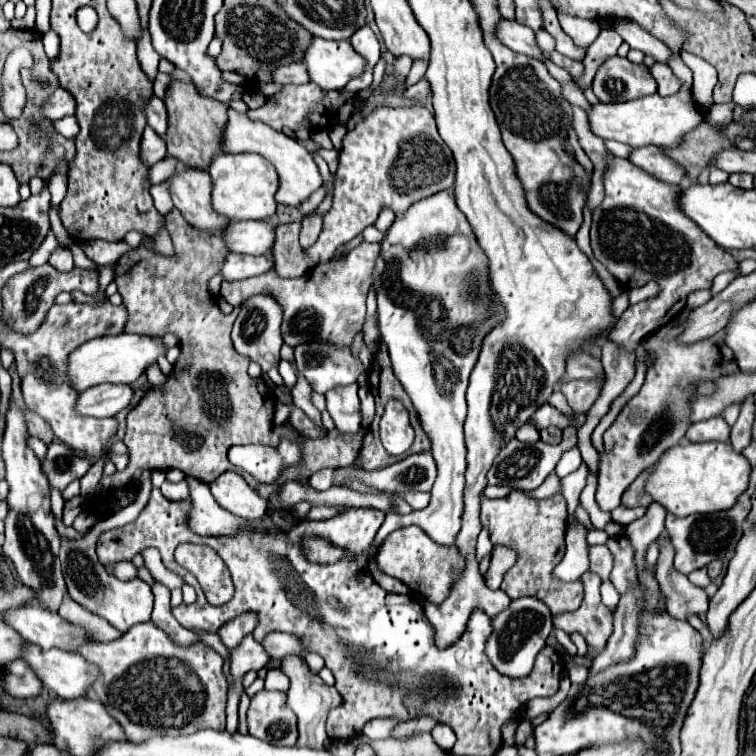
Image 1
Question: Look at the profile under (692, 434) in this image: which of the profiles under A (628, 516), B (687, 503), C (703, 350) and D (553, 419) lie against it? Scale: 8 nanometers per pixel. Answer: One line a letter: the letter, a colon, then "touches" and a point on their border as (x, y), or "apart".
A: apart
B: touches (706, 441)
C: touches (685, 432)
D: apart

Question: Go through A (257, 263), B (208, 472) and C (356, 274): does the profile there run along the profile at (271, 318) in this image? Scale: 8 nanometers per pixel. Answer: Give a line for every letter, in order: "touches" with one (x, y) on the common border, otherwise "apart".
A: apart
B: touches (232, 341)
C: touches (277, 301)

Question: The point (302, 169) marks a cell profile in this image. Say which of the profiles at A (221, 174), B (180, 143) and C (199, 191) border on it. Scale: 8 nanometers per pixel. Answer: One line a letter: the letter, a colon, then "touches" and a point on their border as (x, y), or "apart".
A: touches (266, 160)
B: touches (222, 129)
C: apart

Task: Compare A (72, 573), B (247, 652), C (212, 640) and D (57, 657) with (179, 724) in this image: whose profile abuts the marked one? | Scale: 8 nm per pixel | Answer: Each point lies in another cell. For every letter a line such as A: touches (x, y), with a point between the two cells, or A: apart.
A: touches (136, 624)
B: touches (226, 707)
C: touches (213, 649)
D: touches (90, 664)

